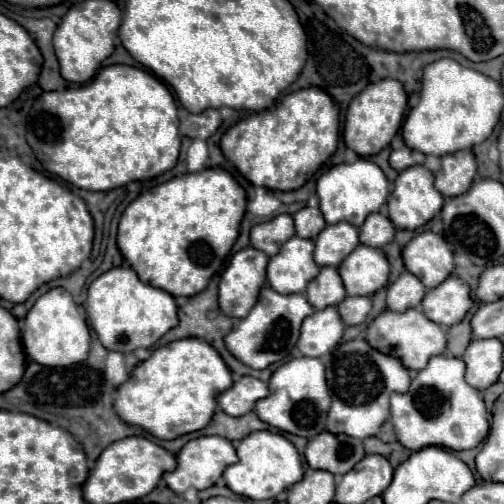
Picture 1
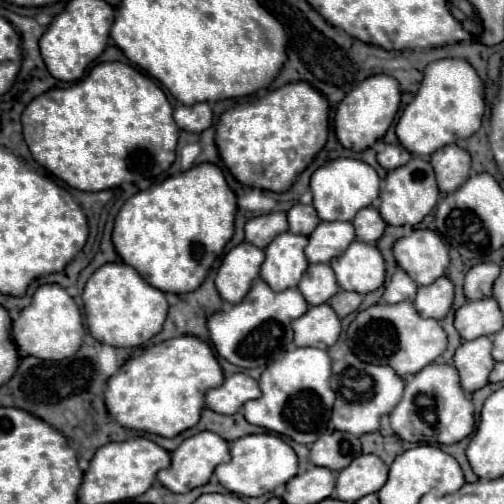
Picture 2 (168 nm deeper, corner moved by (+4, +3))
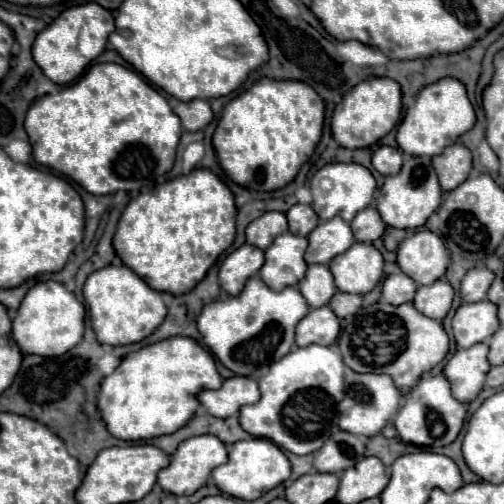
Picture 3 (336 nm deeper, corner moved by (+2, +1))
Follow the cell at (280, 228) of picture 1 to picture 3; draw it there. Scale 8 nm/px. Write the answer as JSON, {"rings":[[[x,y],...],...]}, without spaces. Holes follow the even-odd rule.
{"rings":[[[266,212],[264,216],[252,220],[246,228],[246,242],[266,250],[274,238],[288,230],[286,216],[282,212]]]}

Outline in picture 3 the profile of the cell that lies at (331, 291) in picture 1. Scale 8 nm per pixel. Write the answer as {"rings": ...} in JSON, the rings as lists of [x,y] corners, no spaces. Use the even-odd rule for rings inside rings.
{"rings":[[[310,264],[306,276],[298,284],[302,296],[306,298],[310,308],[320,308],[330,302],[336,292],[336,284],[332,272],[326,264]]]}

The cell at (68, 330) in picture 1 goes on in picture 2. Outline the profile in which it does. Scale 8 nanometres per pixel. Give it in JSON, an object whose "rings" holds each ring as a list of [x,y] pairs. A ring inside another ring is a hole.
{"rings":[[[58,284],[40,286],[30,306],[20,312],[20,318],[12,326],[12,336],[22,356],[36,356],[42,360],[64,360],[76,354],[84,338],[82,316],[76,302],[68,296],[68,292]]]}

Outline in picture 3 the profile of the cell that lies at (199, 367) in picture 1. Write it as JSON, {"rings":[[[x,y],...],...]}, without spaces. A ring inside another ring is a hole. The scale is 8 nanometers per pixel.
{"rings":[[[172,336],[140,348],[138,352],[130,352],[122,358],[120,366],[102,380],[98,392],[98,412],[114,438],[120,440],[148,440],[164,434],[172,434],[182,428],[190,416],[194,416],[198,404],[198,392],[212,390],[222,386],[222,376],[216,370],[216,362],[208,350],[204,350],[196,340]]]}

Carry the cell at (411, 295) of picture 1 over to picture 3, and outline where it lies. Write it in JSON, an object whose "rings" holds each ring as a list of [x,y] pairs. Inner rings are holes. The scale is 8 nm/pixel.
{"rings":[[[402,272],[390,274],[390,276],[386,276],[386,280],[382,284],[382,298],[390,304],[412,302],[416,288],[418,286],[414,284],[414,280],[410,280],[406,274],[402,274]]]}

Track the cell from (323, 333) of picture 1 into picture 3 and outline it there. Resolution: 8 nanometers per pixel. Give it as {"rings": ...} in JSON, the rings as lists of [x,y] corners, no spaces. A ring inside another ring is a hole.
{"rings":[[[330,306],[312,308],[296,326],[296,344],[322,344],[330,346],[338,340],[340,334],[340,320],[330,312]]]}

